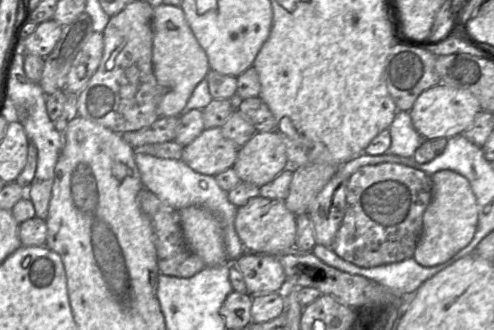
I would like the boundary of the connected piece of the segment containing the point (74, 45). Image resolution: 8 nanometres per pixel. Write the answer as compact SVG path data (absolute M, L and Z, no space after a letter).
M85 11L79 14L67 25L62 25L60 39L52 52L44 58L45 62L43 72L38 83L47 96L55 93L58 90L65 89L67 75L71 64L93 32L94 30L92 27L91 17Z

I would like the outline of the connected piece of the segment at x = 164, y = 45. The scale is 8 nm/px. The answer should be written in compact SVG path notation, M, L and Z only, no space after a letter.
M160 5L153 7L152 65L160 87L157 113L160 117L179 117L197 86L210 71L208 58L189 27L181 7Z

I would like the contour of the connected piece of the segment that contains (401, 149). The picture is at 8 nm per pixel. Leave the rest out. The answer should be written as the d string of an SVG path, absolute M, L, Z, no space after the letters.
M397 111L389 131L391 145L387 154L413 157L415 151L426 140L414 128L410 113L407 111Z

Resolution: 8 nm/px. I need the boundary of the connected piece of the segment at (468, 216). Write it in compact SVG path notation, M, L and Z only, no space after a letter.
M453 170L431 176L432 200L423 214L423 227L413 258L423 267L433 267L452 258L473 239L478 225L478 205L470 182Z

